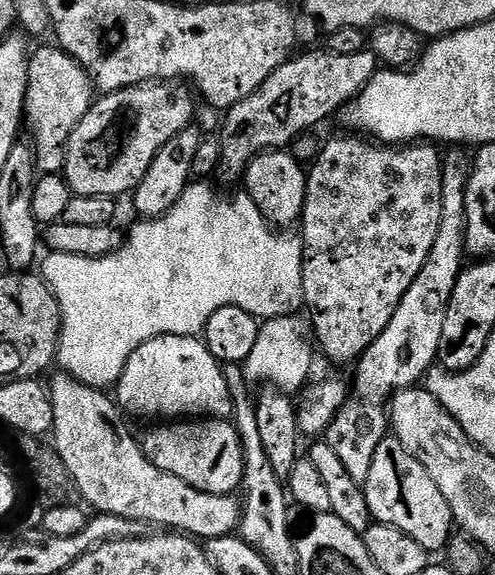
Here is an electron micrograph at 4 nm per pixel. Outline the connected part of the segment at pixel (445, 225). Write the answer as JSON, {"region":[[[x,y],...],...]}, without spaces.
{"region":[[[449,147],[441,159],[443,175],[443,215],[439,215],[439,235],[431,246],[431,255],[423,263],[423,271],[415,275],[415,283],[407,287],[407,295],[395,307],[391,323],[367,347],[367,351],[355,362],[357,374],[351,381],[351,395],[346,396],[343,407],[335,415],[323,440],[330,445],[343,463],[343,468],[364,486],[371,475],[371,463],[379,443],[391,433],[391,413],[387,406],[393,396],[404,389],[420,386],[430,369],[437,365],[439,339],[443,336],[443,319],[447,319],[447,307],[455,283],[459,283],[461,270],[467,264],[465,251],[465,228],[467,227],[467,183],[473,174],[473,157],[465,147]]]}

